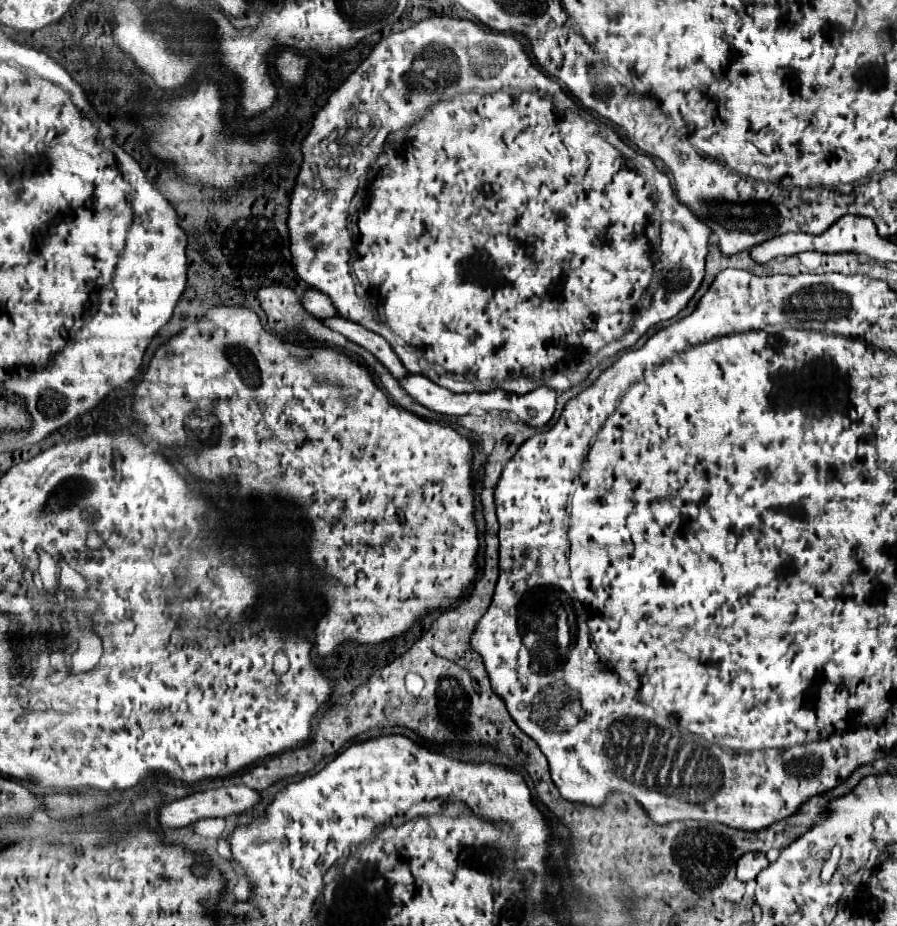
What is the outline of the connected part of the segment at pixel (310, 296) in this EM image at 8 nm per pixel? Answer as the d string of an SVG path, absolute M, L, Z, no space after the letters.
M308 288L308 290L306 290L306 296L304 296L302 304L304 304L304 308L306 308L310 314L320 316L320 318L336 316L336 314L338 314L338 310L334 308L334 304L330 304L328 296L322 294L322 292L318 292L318 290L314 290L314 288Z

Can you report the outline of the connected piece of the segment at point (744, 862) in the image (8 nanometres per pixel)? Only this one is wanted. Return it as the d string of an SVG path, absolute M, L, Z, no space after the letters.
M748 852L748 854L744 854L738 860L738 874L736 876L738 876L738 880L748 882L748 880L756 878L758 872L764 870L768 864L770 862L768 862L766 854L762 854L762 852Z

